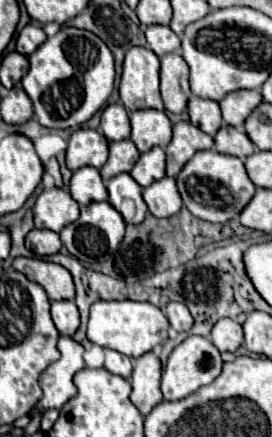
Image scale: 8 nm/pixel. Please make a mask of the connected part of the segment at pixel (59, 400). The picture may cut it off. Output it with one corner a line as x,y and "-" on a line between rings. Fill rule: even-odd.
61,336
57,342
57,350
61,352
61,358
47,366
47,370
41,374
41,390
43,396
33,408
35,412
45,412
49,408
61,408
65,402
69,402
77,388
73,384
75,372
79,372
83,364
83,346
77,344
69,336

